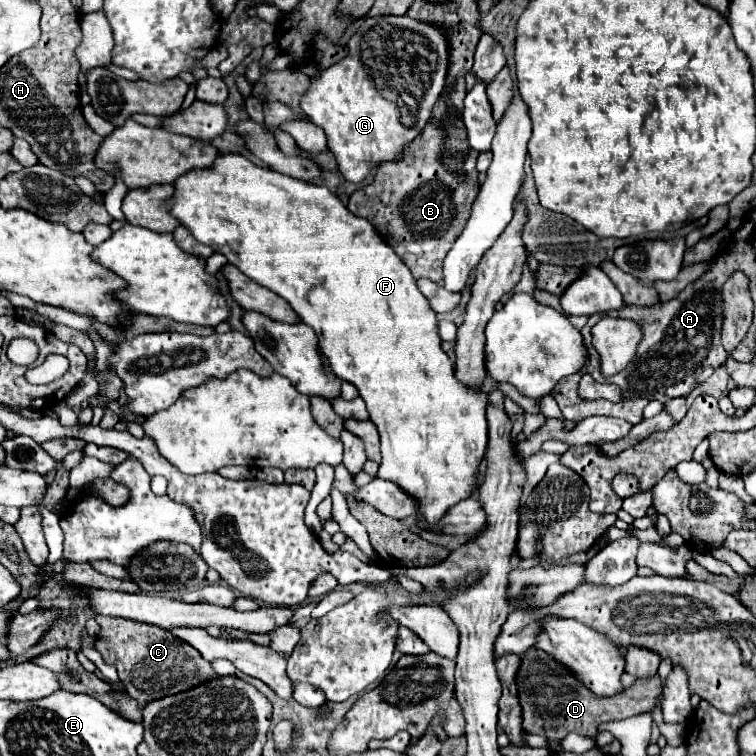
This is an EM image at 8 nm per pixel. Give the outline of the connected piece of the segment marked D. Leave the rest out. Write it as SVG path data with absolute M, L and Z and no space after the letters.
M530 648L526 654L522 654L522 666L516 682L518 682L522 716L524 716L524 724L522 724L524 732L540 734L548 740L562 740L570 732L594 736L602 722L624 720L642 712L650 712L656 706L658 696L662 694L662 680L656 674L652 678L636 680L636 684L632 684L626 692L618 696L600 700L584 684L580 684L570 672L566 672L566 668L562 668L556 660L552 660L538 648Z

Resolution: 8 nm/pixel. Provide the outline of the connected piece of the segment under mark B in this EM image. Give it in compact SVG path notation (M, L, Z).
M426 124L422 136L418 140L410 142L404 148L404 160L400 162L386 162L380 164L374 176L374 182L368 184L366 188L360 188L352 194L348 202L348 210L360 218L366 218L382 236L384 240L394 248L394 252L400 256L402 262L408 258L408 268L414 278L430 278L434 282L442 280L442 260L446 258L446 252L452 248L454 240L458 238L458 232L462 232L468 216L470 216L470 206L478 194L478 172L476 172L476 158L478 152L470 150L466 162L464 162L464 178L460 174L452 174L444 168L440 162L440 146L444 142L444 128Z

